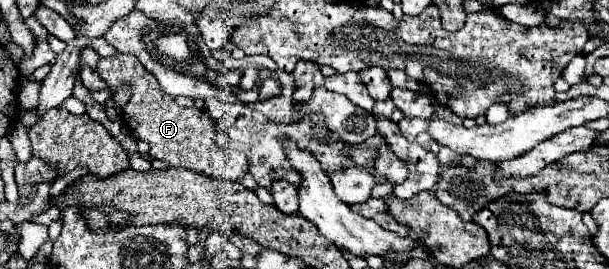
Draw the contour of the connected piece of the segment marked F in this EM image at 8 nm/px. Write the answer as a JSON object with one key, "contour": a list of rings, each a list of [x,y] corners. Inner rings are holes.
{"contour":[[[119,54],[113,58],[101,58],[97,64],[97,72],[109,88],[117,88],[123,82],[131,84],[133,94],[127,106],[123,108],[123,120],[135,134],[135,138],[149,142],[149,154],[157,160],[167,160],[175,168],[187,168],[191,172],[205,174],[207,178],[221,178],[221,180],[239,180],[247,172],[247,158],[241,152],[227,150],[217,146],[215,142],[215,120],[207,116],[205,110],[195,106],[179,108],[175,98],[165,94],[137,58],[131,54]]]}

